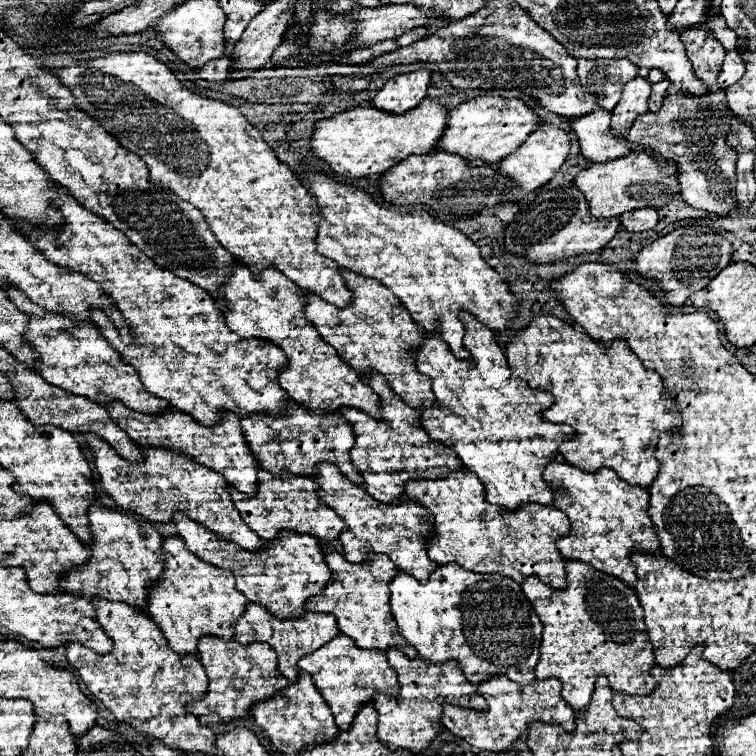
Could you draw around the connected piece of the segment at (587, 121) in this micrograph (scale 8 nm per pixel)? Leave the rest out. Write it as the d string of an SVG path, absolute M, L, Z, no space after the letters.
M594 108L588 116L572 120L570 130L576 134L580 154L588 162L610 162L630 154L626 140L612 136L610 112L604 108Z

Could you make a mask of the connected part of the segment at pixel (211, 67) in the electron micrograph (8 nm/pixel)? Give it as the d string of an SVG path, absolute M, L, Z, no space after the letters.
M228 56L216 58L208 64L204 64L200 70L196 70L196 78L198 80L212 80L212 82L224 82L230 74L230 64L232 60Z

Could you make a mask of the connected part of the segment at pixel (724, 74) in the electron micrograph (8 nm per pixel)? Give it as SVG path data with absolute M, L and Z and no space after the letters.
M730 50L726 54L726 60L724 60L724 66L722 66L718 82L720 82L722 88L728 88L734 82L738 82L742 76L744 76L744 60L742 60L738 50Z

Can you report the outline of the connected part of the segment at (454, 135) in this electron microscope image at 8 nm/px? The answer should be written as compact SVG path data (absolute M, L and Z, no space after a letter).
M476 96L450 110L448 124L438 142L438 150L458 154L472 166L492 166L504 160L508 154L512 154L536 128L538 116L522 100L506 100L500 96Z

